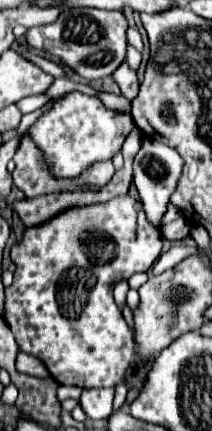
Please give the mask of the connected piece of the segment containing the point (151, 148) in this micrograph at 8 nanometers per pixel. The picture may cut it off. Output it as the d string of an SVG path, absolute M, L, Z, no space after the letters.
M144 139L142 149L138 151L138 155L134 159L134 185L140 193L148 223L154 225L156 229L162 227L162 217L168 209L172 189L176 189L176 181L180 181L180 173L182 173L182 157L176 153L176 149L160 143L160 141Z

